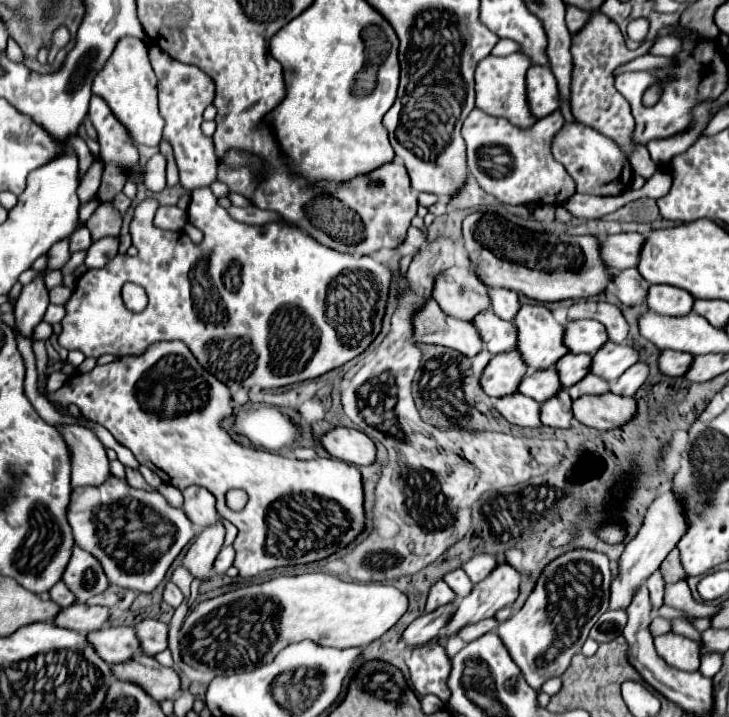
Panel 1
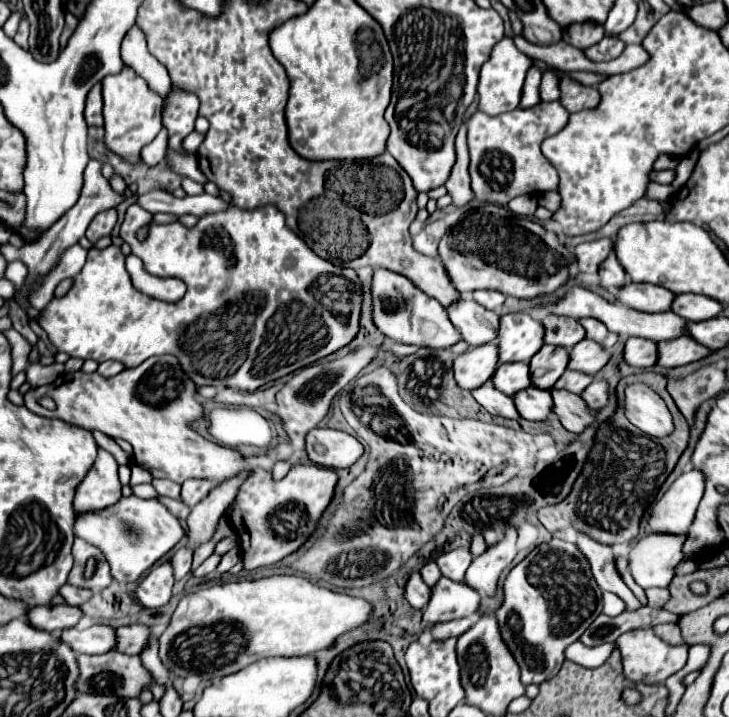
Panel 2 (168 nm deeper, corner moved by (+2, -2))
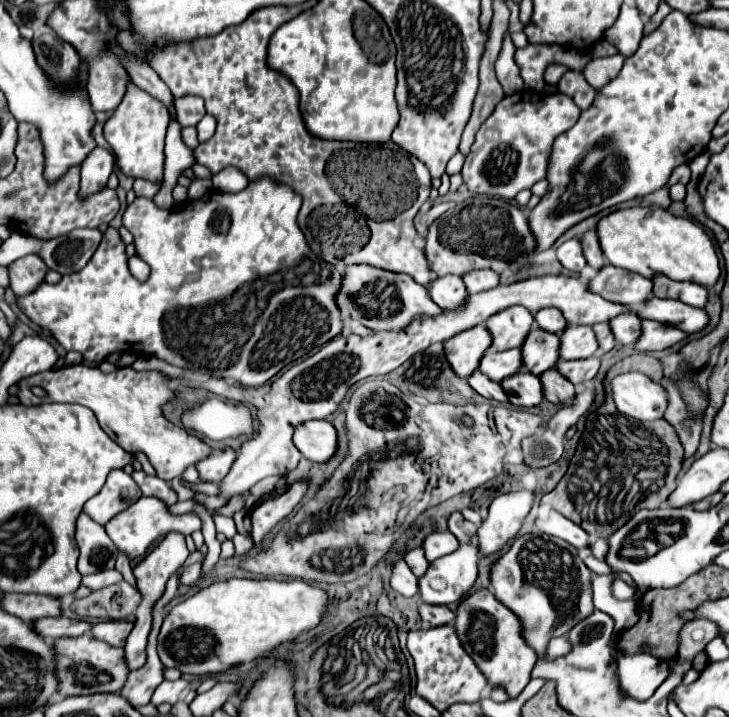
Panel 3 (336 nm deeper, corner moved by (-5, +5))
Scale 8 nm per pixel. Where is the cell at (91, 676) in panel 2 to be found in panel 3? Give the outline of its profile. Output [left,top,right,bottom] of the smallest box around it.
[56,634,130,696]

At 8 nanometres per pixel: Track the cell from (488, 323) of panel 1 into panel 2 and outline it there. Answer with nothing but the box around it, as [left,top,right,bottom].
[447,295,499,347]

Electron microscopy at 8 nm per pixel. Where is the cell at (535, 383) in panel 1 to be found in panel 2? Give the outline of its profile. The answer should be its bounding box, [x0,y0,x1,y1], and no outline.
[493,363,531,397]

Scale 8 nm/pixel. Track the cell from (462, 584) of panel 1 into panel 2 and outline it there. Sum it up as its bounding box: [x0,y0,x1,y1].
[421,561,441,587]

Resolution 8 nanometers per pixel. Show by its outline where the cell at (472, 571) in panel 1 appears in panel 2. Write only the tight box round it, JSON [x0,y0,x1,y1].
[435,547,471,581]

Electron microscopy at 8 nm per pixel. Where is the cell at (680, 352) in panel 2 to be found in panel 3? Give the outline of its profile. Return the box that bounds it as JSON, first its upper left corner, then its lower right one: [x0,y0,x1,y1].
[634,320,688,352]

